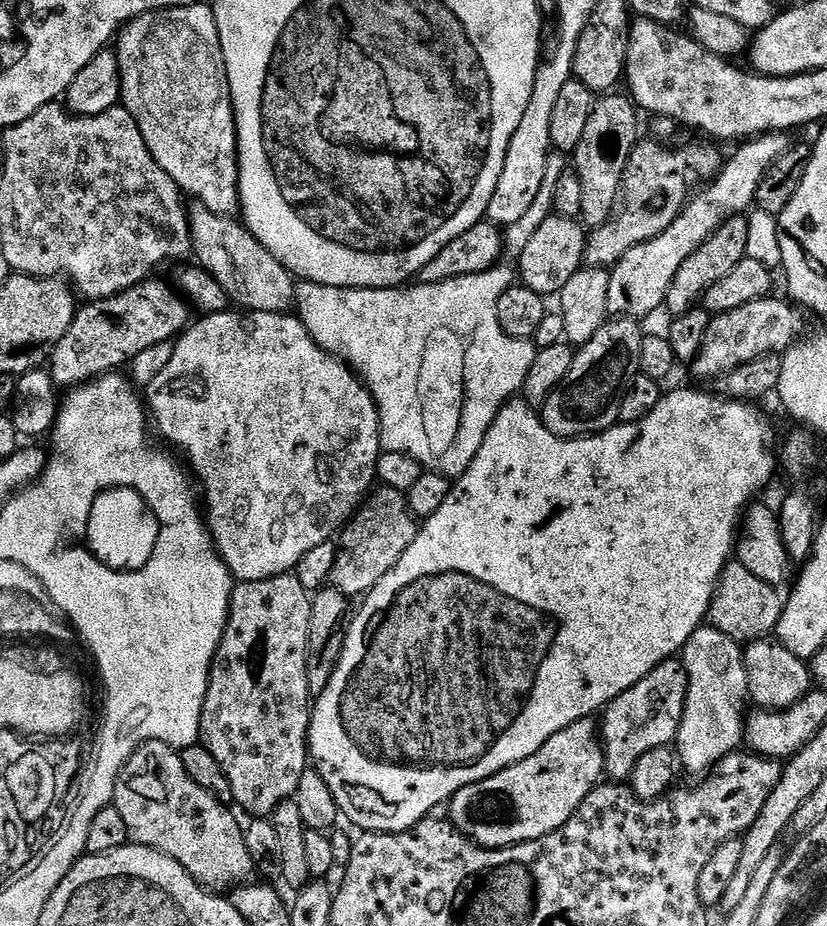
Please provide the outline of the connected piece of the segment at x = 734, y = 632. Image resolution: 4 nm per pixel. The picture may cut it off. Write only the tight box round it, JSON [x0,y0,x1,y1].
[707,562,785,646]

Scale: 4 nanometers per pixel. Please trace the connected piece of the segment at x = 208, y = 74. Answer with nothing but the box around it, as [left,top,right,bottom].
[118,2,238,217]

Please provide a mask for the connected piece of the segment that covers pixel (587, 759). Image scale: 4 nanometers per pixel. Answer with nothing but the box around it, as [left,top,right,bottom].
[447,719,605,848]

